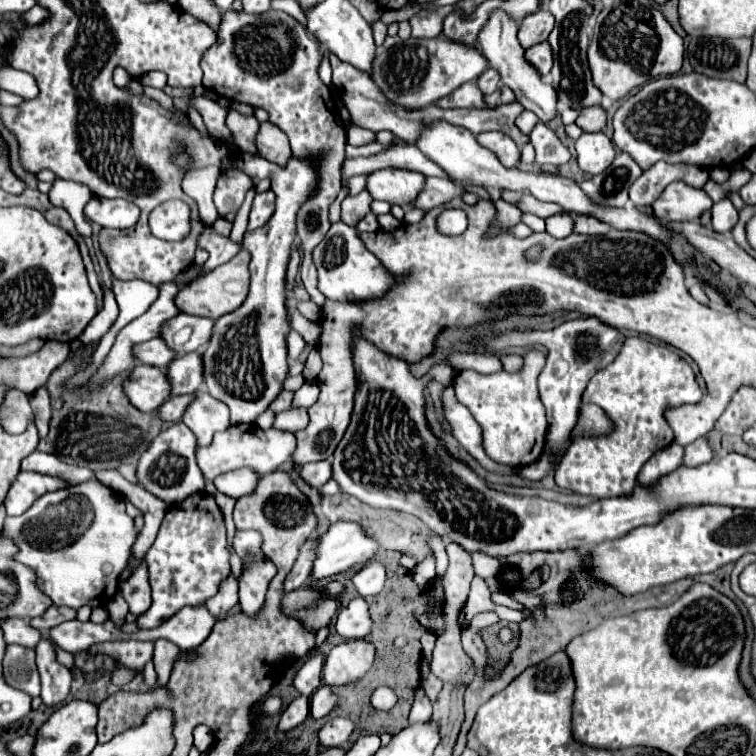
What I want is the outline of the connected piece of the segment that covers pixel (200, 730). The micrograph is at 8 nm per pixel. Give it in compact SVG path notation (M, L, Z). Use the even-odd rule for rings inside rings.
M199 725L194 729L194 745L200 753L204 753L209 747L212 747L214 737L212 737L212 729L206 725Z

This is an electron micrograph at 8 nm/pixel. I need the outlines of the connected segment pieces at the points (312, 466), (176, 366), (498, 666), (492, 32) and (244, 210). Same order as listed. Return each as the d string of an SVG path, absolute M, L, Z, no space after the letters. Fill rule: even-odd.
M318 461L318 463L306 463L300 469L300 475L314 487L322 487L330 477L332 477L332 463L326 461Z
M190 353L176 357L170 363L168 377L172 383L172 395L194 393L202 387L202 353Z
M501 621L481 631L483 642L487 647L491 671L498 674L510 659L512 651L517 647L519 640L519 626L517 623ZM503 627L514 630L514 638L510 643L504 644L499 640L498 634Z
M494 11L490 15L486 27L478 35L480 51L486 55L490 67L500 71L502 85L510 87L514 91L516 101L522 103L524 109L536 113L542 123L548 123L548 121L552 121L558 115L558 107L556 107L558 105L558 91L554 91L554 87L550 83L544 83L542 75L538 75L538 71L534 71L534 67L530 67L530 63L526 63L526 57L524 57L526 49L520 47L516 31L518 31L518 23L516 21L512 21L502 11Z
M252 187L252 189L246 193L246 199L244 199L242 207L238 209L238 215L236 215L236 219L234 219L234 227L232 227L232 233L230 233L230 239L232 239L232 241L242 243L242 237L244 237L244 231L246 231L246 223L248 223L248 213L250 213L250 205L252 205L254 195L256 195L256 189Z

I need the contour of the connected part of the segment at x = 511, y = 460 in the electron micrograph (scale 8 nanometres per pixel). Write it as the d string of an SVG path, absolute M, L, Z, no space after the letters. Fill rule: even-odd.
M528 351L524 357L524 369L516 375L506 371L480 375L472 369L456 375L456 399L466 405L472 417L480 423L484 449L496 463L518 468L530 464L542 454L548 423L545 407L540 403L536 377L540 375L544 363L546 357L540 351Z

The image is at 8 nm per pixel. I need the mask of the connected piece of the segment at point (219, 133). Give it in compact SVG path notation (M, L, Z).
M200 97L192 101L196 105L196 109L200 111L200 115L204 117L204 125L206 129L220 141L226 141L230 137L230 129L226 127L226 117L228 117L228 109L220 107L216 101Z

